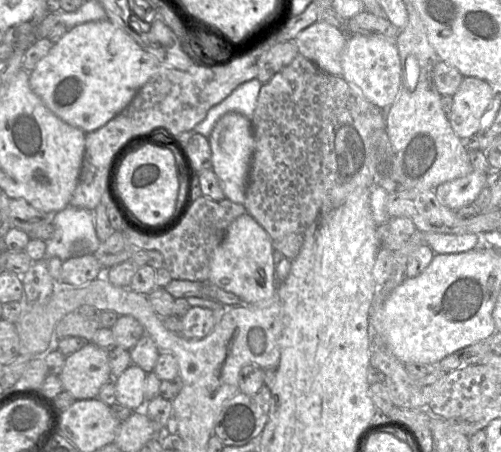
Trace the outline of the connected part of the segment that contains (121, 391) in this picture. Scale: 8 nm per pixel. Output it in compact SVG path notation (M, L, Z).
M131 364L115 380L116 403L129 408L133 412L142 411L146 404L144 398L144 382L147 372L139 366Z

